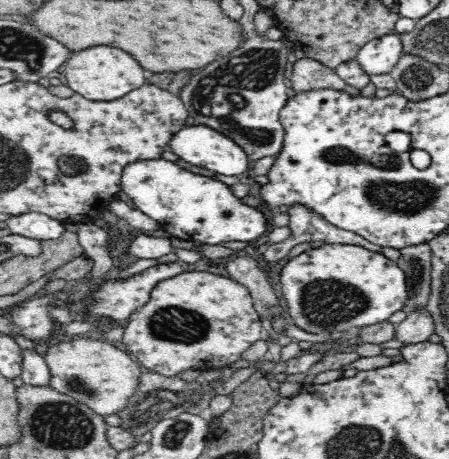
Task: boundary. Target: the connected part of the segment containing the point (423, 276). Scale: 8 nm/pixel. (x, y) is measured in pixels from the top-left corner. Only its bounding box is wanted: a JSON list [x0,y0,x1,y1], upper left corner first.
[396,244,431,314]

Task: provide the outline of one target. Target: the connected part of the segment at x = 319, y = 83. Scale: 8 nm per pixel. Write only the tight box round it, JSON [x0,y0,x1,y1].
[290,56,347,93]

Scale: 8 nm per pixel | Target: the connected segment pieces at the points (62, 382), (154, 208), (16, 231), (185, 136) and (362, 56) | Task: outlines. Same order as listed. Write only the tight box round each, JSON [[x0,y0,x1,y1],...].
[[43,338,141,414],[121,157,270,246],[5,213,67,241],[169,124,249,176],[355,33,402,75]]

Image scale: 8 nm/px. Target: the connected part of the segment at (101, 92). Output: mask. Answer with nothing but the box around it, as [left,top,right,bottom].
[61,46,144,101]

